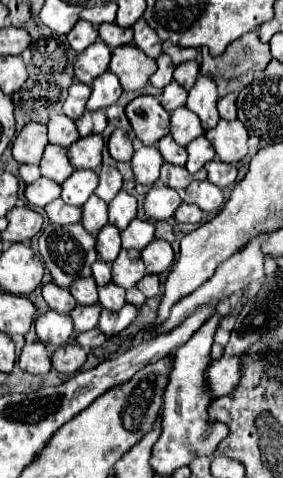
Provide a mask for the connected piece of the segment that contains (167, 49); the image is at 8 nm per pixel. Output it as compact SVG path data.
M165 41L165 43L163 43L163 53L167 53L167 55L173 59L173 63L175 63L175 65L181 65L181 63L191 61L191 59L195 59L195 57L197 57L197 49L177 47L177 45L169 43L169 41Z

